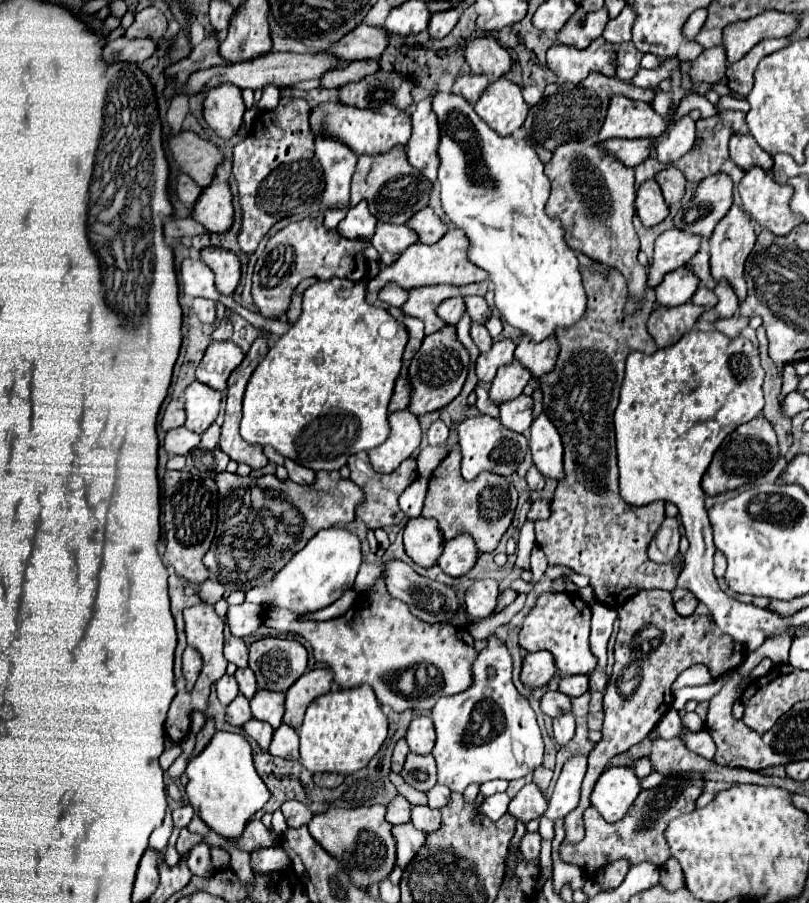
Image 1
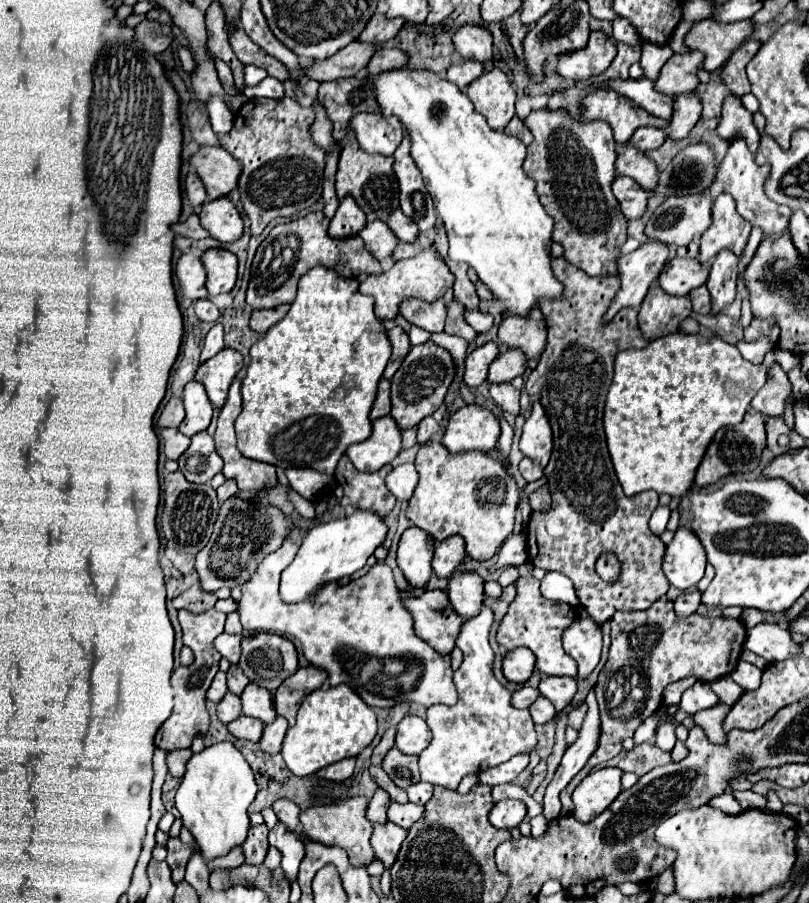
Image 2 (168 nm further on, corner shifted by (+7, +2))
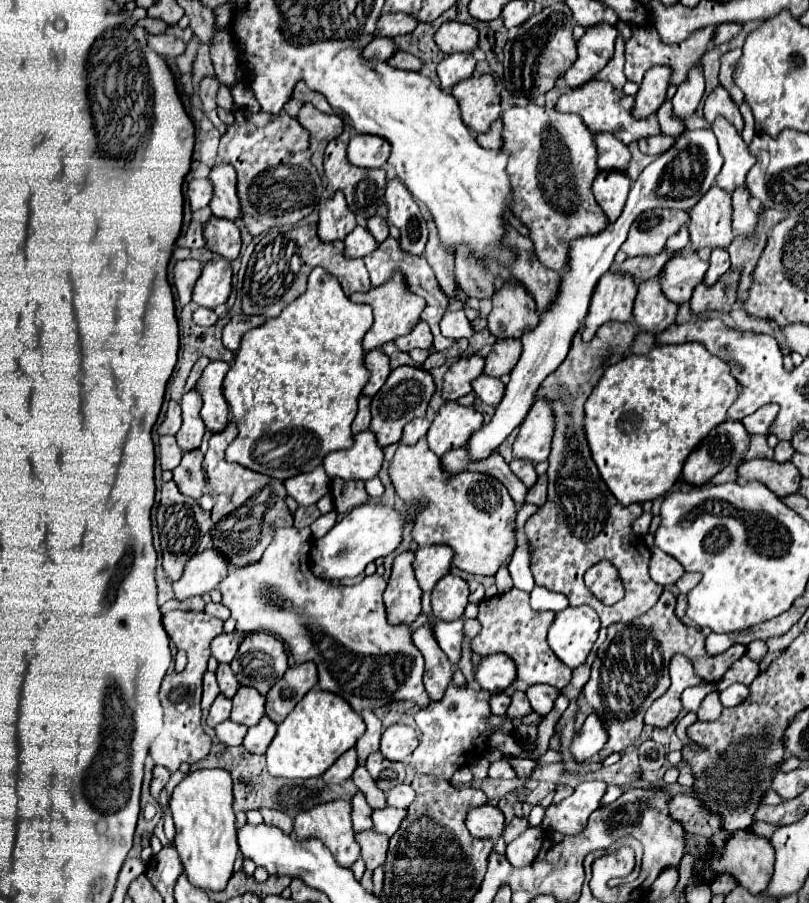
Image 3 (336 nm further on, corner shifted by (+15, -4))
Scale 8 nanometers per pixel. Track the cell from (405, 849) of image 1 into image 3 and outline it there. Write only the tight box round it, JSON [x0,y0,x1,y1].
[356,831,388,871]

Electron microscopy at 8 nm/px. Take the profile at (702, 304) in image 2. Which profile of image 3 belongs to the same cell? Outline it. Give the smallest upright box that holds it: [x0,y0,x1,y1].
[690,267,740,313]

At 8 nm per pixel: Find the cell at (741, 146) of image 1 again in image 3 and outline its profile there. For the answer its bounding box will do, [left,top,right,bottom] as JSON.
[704,85,744,131]

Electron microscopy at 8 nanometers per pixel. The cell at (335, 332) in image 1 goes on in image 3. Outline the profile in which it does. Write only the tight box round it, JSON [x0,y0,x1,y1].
[222,267,370,479]

